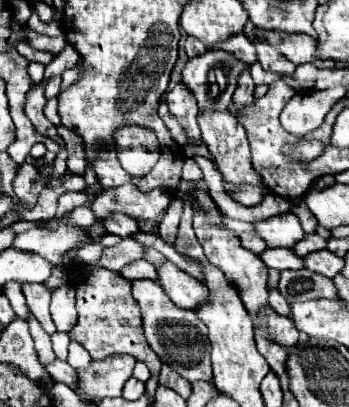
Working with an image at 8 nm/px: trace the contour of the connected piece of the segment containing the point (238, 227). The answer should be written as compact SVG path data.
M222 212L220 213L226 226L237 234L241 234L242 232L254 232L254 225L252 223L235 220L223 214Z

